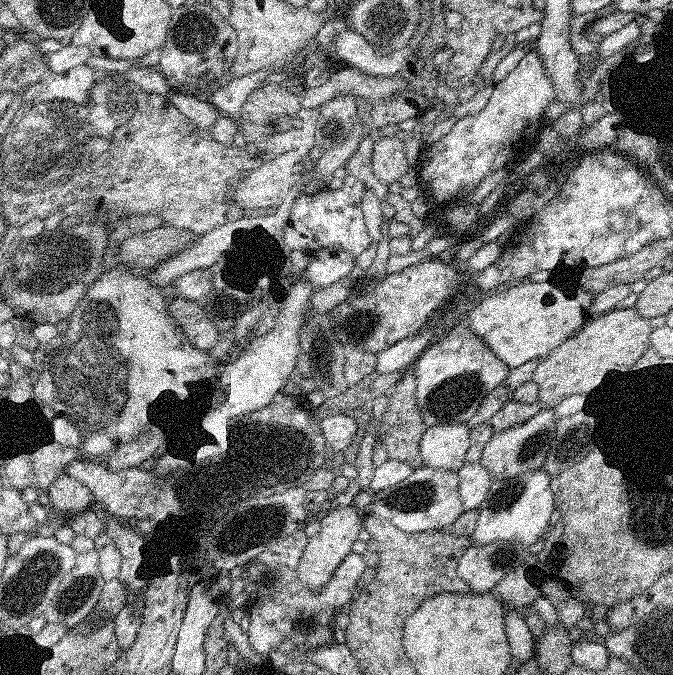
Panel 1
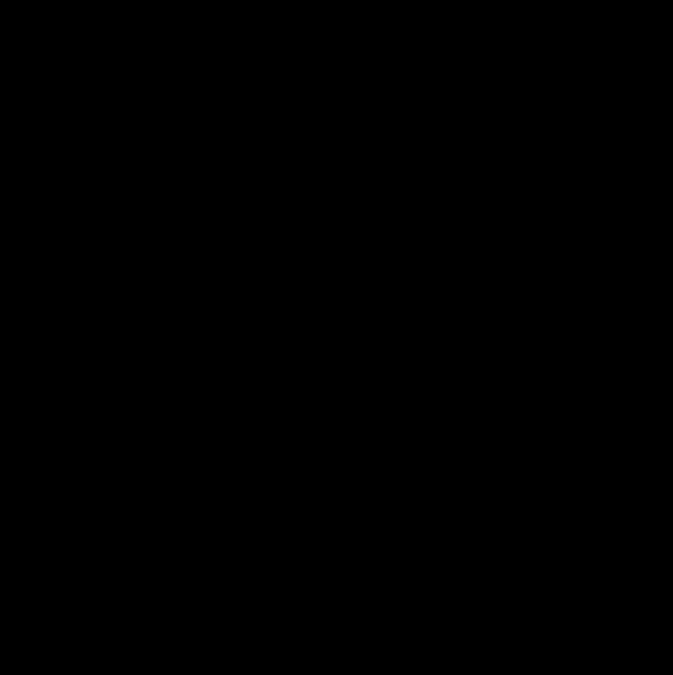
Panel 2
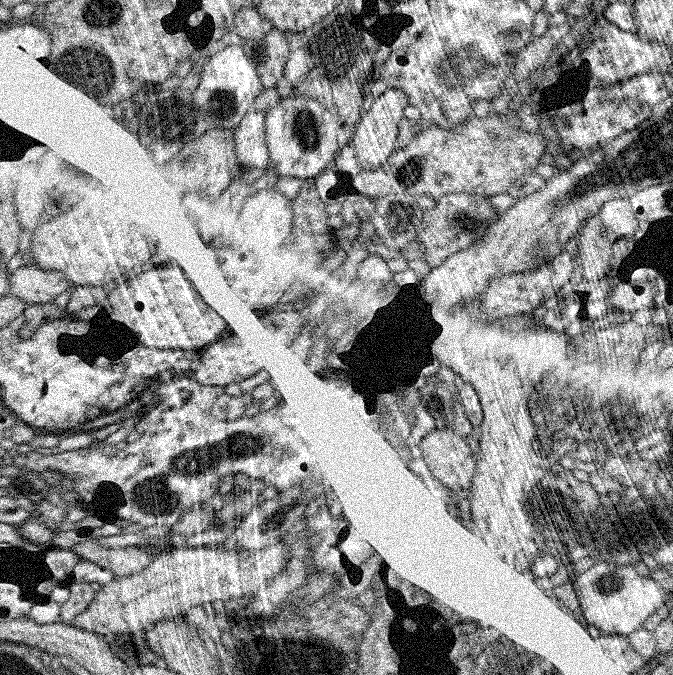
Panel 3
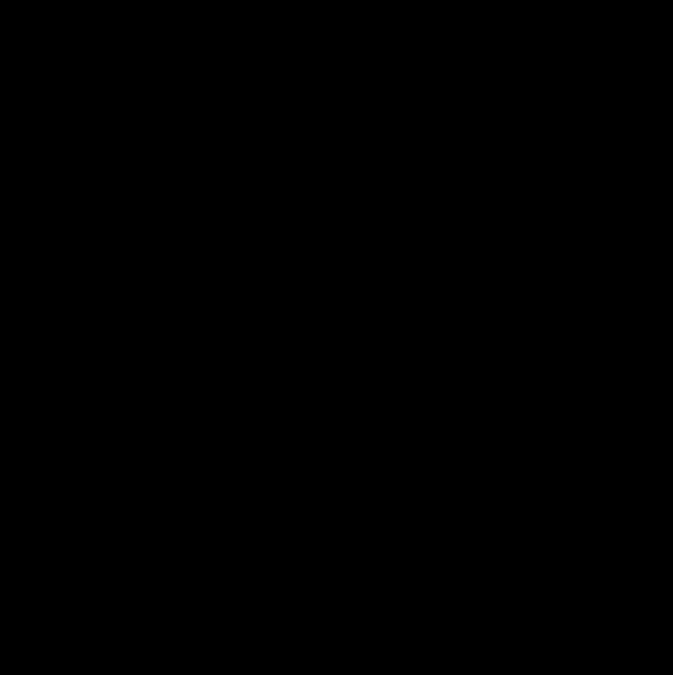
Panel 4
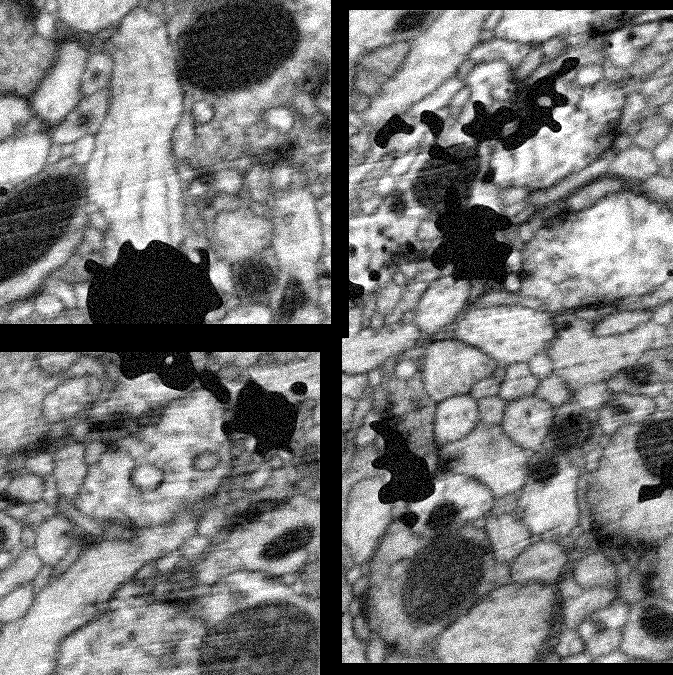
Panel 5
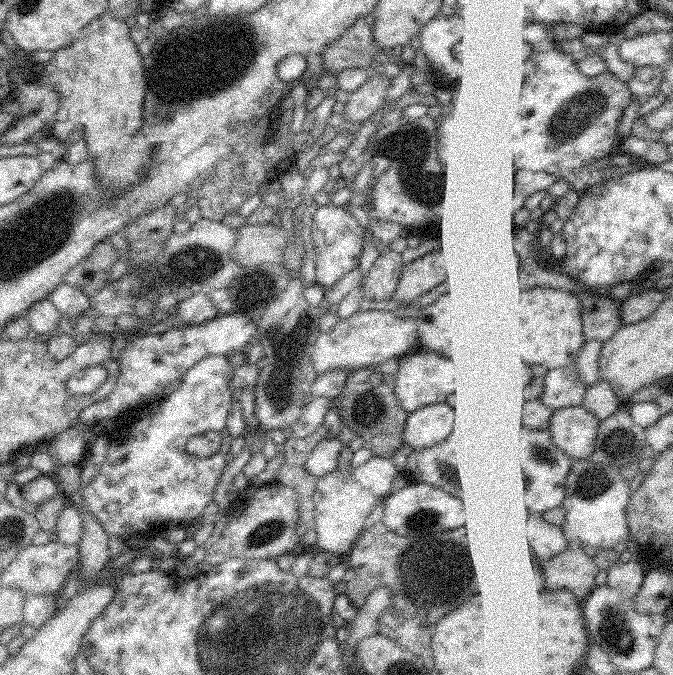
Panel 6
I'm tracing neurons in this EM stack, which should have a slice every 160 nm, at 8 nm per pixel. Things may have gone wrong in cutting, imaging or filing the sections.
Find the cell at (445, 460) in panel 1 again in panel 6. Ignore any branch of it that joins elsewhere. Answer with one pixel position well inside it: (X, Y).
(429, 426)

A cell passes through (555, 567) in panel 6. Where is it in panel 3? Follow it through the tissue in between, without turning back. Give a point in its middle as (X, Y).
(249, 24)

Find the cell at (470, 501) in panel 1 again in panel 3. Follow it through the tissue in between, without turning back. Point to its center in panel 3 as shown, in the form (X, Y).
(249, 136)

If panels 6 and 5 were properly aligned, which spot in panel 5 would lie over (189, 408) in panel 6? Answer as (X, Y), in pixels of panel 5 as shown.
(190, 423)

